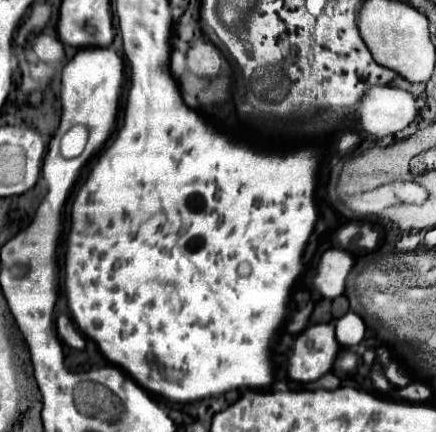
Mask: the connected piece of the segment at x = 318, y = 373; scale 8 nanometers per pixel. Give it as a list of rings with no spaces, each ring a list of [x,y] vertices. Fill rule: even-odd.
[[[308,325],[290,347],[288,357],[288,377],[298,383],[316,381],[332,369],[338,353],[338,341],[334,335],[334,325]]]

